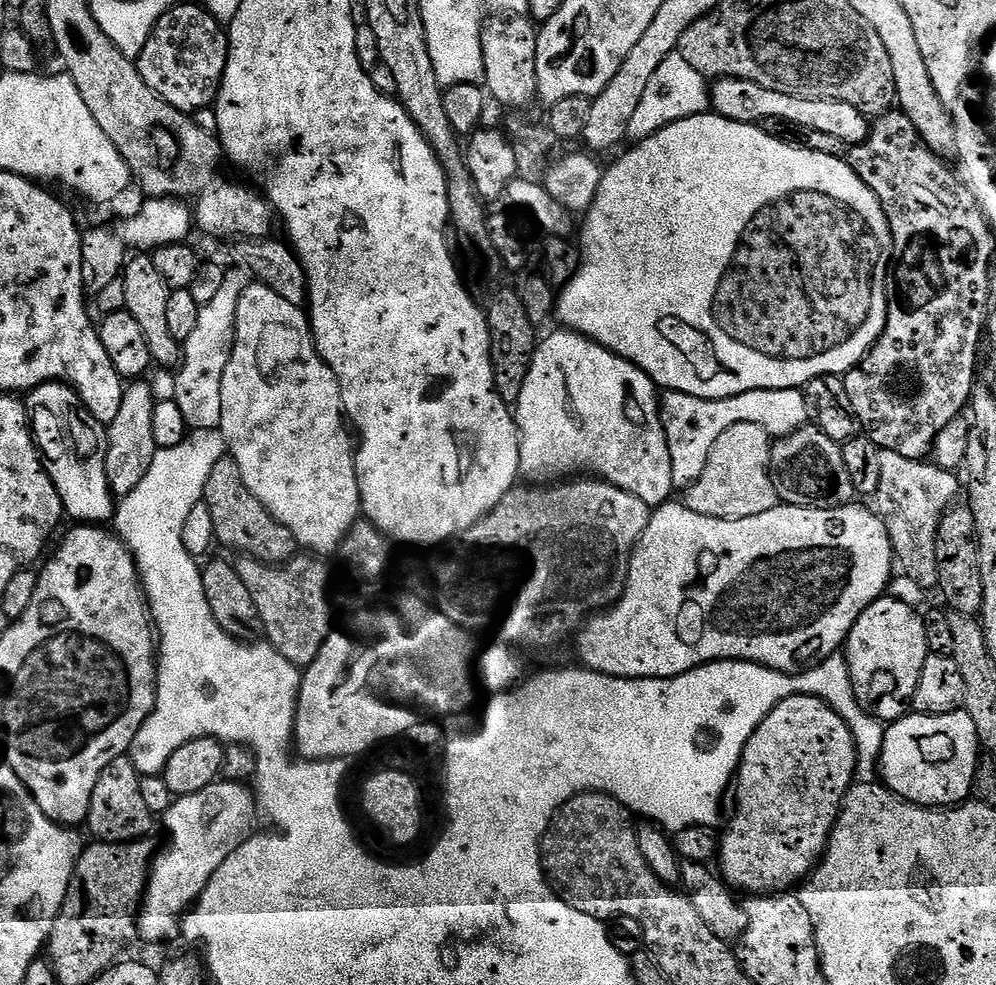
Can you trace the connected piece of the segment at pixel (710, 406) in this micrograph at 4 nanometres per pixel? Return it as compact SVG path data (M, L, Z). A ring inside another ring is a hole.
M799 388L750 390L721 400L694 398L690 394L665 391L659 397L659 402L660 421L664 424L666 442L670 446L672 486L676 490L686 490L698 482L698 478L702 478L702 470L706 470L706 458L710 458L714 442L718 442L718 438L724 431L730 430L730 426L750 422L765 428L769 436L779 438L805 427L810 420L808 397Z

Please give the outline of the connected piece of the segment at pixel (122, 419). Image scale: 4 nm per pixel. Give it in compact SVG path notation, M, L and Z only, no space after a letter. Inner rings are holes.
M147 379L133 380L122 394L122 407L118 410L114 422L107 425L108 453L106 454L106 478L113 497L123 498L135 490L138 482L146 478L150 462L154 462L157 446L154 442L154 406L158 396L152 393Z

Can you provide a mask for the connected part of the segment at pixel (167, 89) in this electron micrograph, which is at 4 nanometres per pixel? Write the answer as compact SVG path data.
M182 2L162 14L150 38L146 38L146 46L142 46L140 55L135 57L142 82L146 82L158 98L189 114L197 114L203 108L211 109L215 105L228 61L225 25L215 20L207 8L196 4Z

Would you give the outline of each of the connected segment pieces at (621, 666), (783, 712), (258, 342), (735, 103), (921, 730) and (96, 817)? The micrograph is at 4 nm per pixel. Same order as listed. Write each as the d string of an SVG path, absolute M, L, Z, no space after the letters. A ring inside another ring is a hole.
M682 502L660 505L653 511L638 546L632 552L624 593L611 608L593 615L580 629L578 633L579 663L604 676L621 676L627 680L641 680L642 678L681 676L704 664L711 664L713 660L745 660L751 664L761 664L775 672L795 674L837 655L845 647L850 630L854 622L858 622L862 610L866 610L875 600L885 595L889 584L894 579L894 553L890 534L879 515L871 507L863 508L860 504L863 503L853 502L846 506L822 510L780 502L775 508L766 510L766 514L754 514L754 518L738 518L737 520L706 518L706 514L694 514L694 510L690 510Z
M791 696L790 698L786 698L786 702L779 704L779 706L776 707L774 711L760 723L758 730L754 730L754 734L750 734L750 742L746 742L744 753L740 759L740 767L736 769L736 774L734 777L734 792L736 788L736 813L733 814L732 821L728 824L728 829L726 829L725 832L722 832L722 835L720 836L720 850L718 853L718 865L720 864L720 868L718 867L718 872L724 883L728 885L729 889L737 890L736 888L741 888L742 891L748 892L744 894L784 894L789 890L795 889L797 885L807 880L808 877L815 872L821 856L824 855L824 847L828 844L828 836L834 830L836 819L840 817L840 807L842 806L842 802L846 798L849 788L852 787L856 779L856 761L856 743L850 734L850 730L846 726L846 722L842 722L842 718L835 712L835 710L833 710L833 708L830 707L826 701L818 699L817 696Z
M254 282L242 294L242 298L238 298L234 346L230 362L226 362L226 374L222 374L222 422L218 430L223 434L228 447L227 455L231 456L234 462L238 462L238 470L242 474L242 482L246 482L246 490L250 490L250 494L254 494L254 498L258 498L258 502L266 506L269 514L294 534L297 545L312 554L335 553L344 543L344 537L362 516L356 477L356 448L344 411L340 383L334 370L330 370L330 366L326 366L326 362L318 354L312 337L312 321L309 320L307 311L299 304L286 302L282 294L274 294L272 287L263 282Z
M738 78L715 81L710 88L710 108L715 115L739 124L759 125L766 118L785 120L795 128L819 130L833 138L842 138L848 145L861 144L868 136L869 117L862 115L847 102L834 102L822 98L794 98L794 94L778 94L778 90L766 90L758 82L746 82Z
M966 711L941 716L905 714L884 729L879 779L894 795L922 808L947 808L972 796L972 779L978 763L974 722Z
M125 754L114 758L106 770L98 778L98 786L94 786L94 798L90 798L90 810L86 828L93 832L95 839L102 844L121 844L131 840L142 840L154 823L150 811L141 793L141 774L134 766L131 755Z

